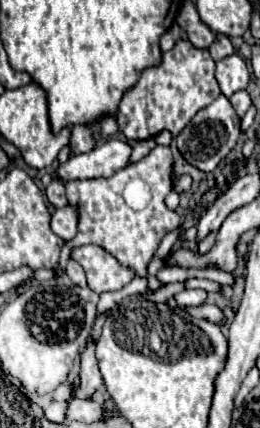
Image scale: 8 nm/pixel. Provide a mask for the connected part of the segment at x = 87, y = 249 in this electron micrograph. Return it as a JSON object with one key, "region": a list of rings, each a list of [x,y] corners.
{"region":[[[79,246],[71,250],[71,258],[83,266],[89,288],[99,294],[109,290],[121,290],[135,278],[129,268],[123,268],[111,254],[107,254],[99,246]]]}

